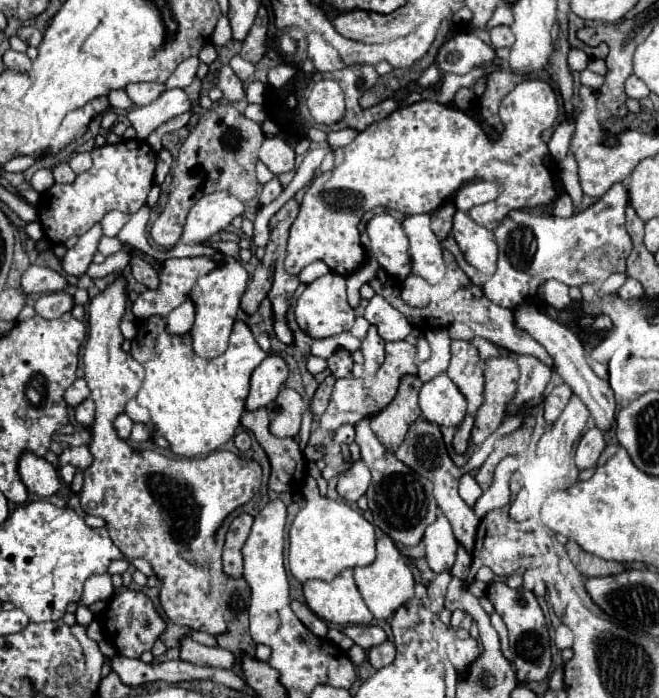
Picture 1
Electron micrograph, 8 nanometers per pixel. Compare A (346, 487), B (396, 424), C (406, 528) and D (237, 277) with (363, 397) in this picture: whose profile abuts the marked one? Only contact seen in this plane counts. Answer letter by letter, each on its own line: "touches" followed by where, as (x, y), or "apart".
A: apart
B: touches (395, 396)
C: touches (361, 420)
D: apart

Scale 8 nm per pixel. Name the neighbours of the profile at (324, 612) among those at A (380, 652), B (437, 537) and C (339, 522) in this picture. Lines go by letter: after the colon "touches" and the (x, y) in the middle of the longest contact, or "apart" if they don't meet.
A: apart
B: apart
C: touches (327, 580)

